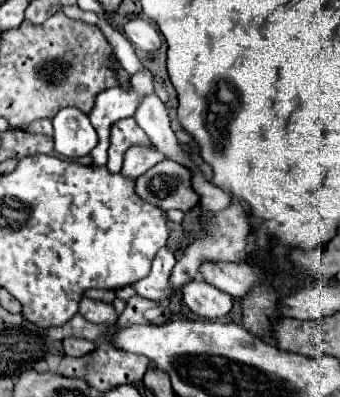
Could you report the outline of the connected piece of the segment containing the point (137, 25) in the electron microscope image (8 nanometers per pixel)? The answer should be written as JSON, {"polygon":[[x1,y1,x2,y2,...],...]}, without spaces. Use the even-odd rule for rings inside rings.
{"polygon":[[132,19,124,25,124,33,126,37,132,41,134,47,146,51,146,53,154,53,160,49,160,33,158,29,146,21,146,19]]}

